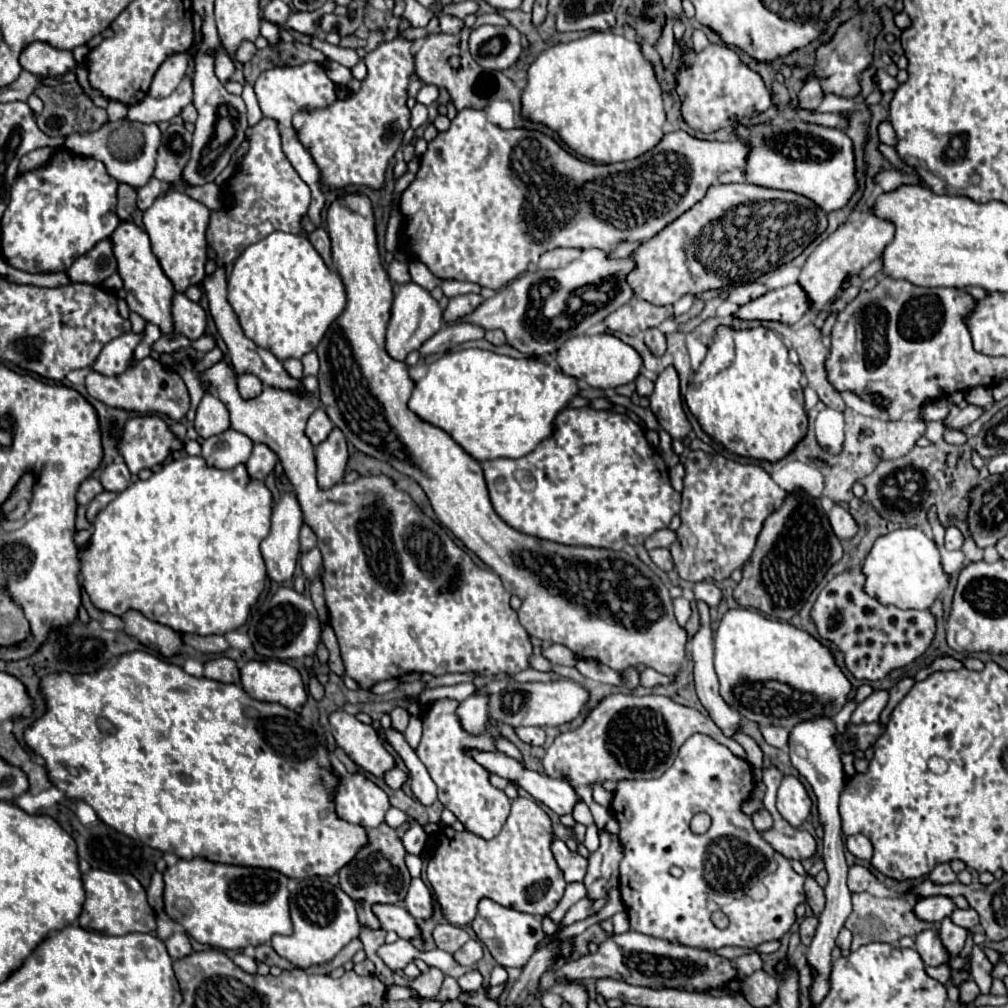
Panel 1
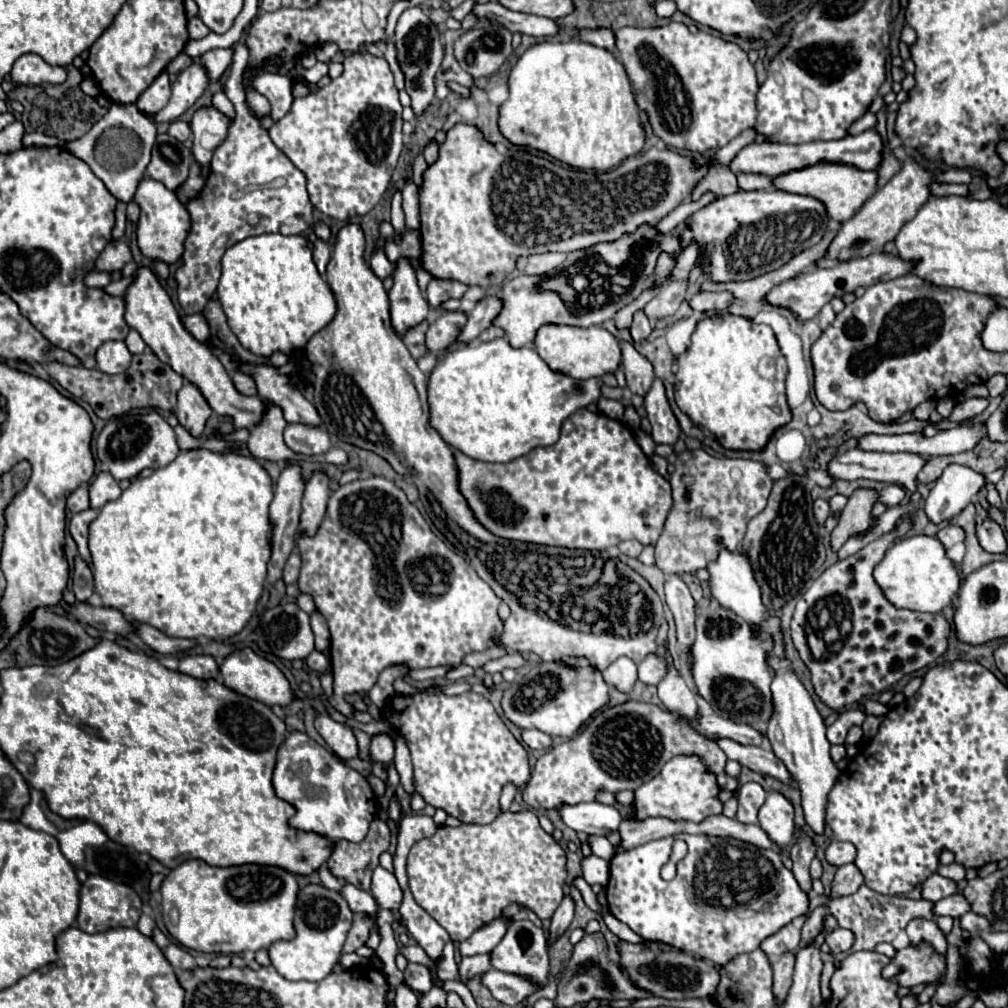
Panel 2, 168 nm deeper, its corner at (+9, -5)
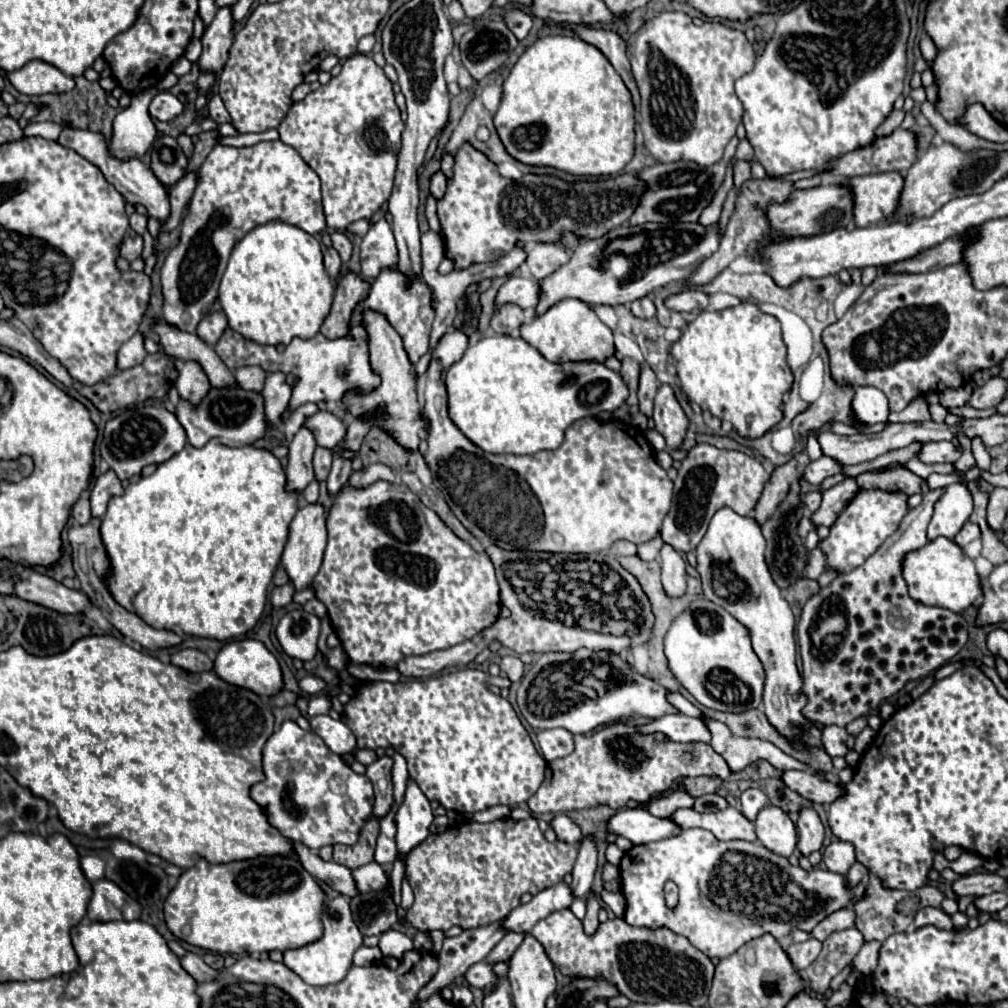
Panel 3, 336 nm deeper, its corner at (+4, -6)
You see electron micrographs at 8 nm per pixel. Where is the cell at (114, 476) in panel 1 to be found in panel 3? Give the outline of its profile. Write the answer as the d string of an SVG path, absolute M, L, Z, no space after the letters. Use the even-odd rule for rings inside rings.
M108 470L106 474L102 474L94 488L92 488L92 494L90 494L90 506L92 506L92 516L98 516L102 518L104 512L106 512L106 506L108 506L108 500L114 498L114 496L120 496L124 492L118 476Z

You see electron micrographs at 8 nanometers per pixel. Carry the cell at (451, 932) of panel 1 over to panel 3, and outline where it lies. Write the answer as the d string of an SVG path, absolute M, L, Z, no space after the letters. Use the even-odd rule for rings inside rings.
M566 908L552 912L534 926L534 936L544 946L548 958L568 976L606 976L618 990L634 1002L686 1002L706 1006L714 976L712 960L694 948L684 936L668 928L630 928L622 918L612 918L598 926L594 936L586 936L582 922Z

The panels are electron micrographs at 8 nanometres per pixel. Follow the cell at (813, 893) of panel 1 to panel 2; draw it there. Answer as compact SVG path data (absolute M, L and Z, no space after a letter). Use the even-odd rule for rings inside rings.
M805 833L797 839L797 843L791 847L791 861L793 861L793 875L799 881L799 885L805 891L811 891L811 877L809 877L809 863L815 857L815 845L813 839Z

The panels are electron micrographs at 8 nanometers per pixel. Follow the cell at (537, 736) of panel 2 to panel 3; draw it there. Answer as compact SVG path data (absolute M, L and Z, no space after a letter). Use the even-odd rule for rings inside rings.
M564 728L538 730L538 744L546 760L556 760L574 750L574 736Z

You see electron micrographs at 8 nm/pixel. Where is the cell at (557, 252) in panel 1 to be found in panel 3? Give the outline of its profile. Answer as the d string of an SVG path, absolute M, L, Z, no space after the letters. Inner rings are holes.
M528 244L526 254L526 262L536 280L550 276L570 260L570 252L560 244Z

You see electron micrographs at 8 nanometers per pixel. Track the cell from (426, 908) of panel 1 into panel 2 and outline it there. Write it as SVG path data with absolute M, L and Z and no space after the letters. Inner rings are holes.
M375 867L371 875L371 889L369 893L377 901L379 907L397 911L401 905L401 887L393 873L385 871L383 867Z

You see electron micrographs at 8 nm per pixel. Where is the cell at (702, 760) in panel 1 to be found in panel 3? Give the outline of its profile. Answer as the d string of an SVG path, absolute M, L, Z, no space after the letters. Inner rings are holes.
M666 838L662 844L648 844L642 848L632 848L624 852L620 862L620 890L626 898L624 920L630 926L644 928L668 928L678 936L686 936L692 946L704 952L708 958L726 958L734 954L746 942L760 938L764 934L772 934L776 940L788 936L792 928L800 928L804 932L812 932L812 928L826 918L830 912L838 908L852 906L854 900L862 898L864 884L858 888L850 888L844 876L828 872L828 870L812 870L806 872L800 866L792 866L788 858L770 852L760 842L732 840L722 842L716 838ZM672 880L680 890L680 902L676 908L668 908L664 900L664 884Z

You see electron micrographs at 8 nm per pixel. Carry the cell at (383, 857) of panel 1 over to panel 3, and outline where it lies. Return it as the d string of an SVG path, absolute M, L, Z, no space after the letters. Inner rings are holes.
M370 818L370 822L366 822L366 826L362 828L362 836L360 836L358 844L354 844L354 846L334 844L334 862L342 864L350 870L356 870L364 864L370 864L374 860L378 832L380 832L378 820Z

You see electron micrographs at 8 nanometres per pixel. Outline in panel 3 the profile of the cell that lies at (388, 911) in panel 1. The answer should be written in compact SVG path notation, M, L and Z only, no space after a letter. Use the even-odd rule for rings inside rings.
M294 844L296 848L296 854L298 854L298 860L300 864L318 880L326 882L330 888L334 888L336 892L348 896L348 898L354 898L358 896L358 888L354 884L354 876L350 872L350 868L346 866L340 866L340 864L334 864L334 862L324 862L320 860L320 856L316 854L310 854L310 850L304 846L304 844Z

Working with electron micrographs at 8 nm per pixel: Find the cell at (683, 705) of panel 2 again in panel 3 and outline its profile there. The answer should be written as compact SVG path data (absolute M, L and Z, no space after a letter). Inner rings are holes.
M705 715L704 717L708 728L710 728L710 734L712 734L710 746L728 762L728 766L734 774L742 772L744 768L748 768L750 764L754 764L758 760L768 760L778 770L788 770L788 768L800 768L802 770L802 768L806 768L804 764L800 764L792 756L778 750L772 742L760 740L760 738L734 736L726 724Z

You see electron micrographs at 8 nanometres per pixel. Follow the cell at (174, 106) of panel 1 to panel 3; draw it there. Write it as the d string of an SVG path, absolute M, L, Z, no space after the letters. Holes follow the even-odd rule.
M218 8L210 26L206 26L202 36L202 56L198 58L200 72L220 74L234 42L232 32L232 14L230 8Z

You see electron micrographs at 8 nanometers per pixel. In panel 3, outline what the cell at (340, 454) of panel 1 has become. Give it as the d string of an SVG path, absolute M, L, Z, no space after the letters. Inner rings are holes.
M304 502L298 508L298 512L290 524L288 544L284 546L284 554L282 554L282 566L286 568L288 576L292 578L296 590L304 590L310 586L312 578L320 570L324 548L326 548L326 510L320 502L316 502L316 504Z

